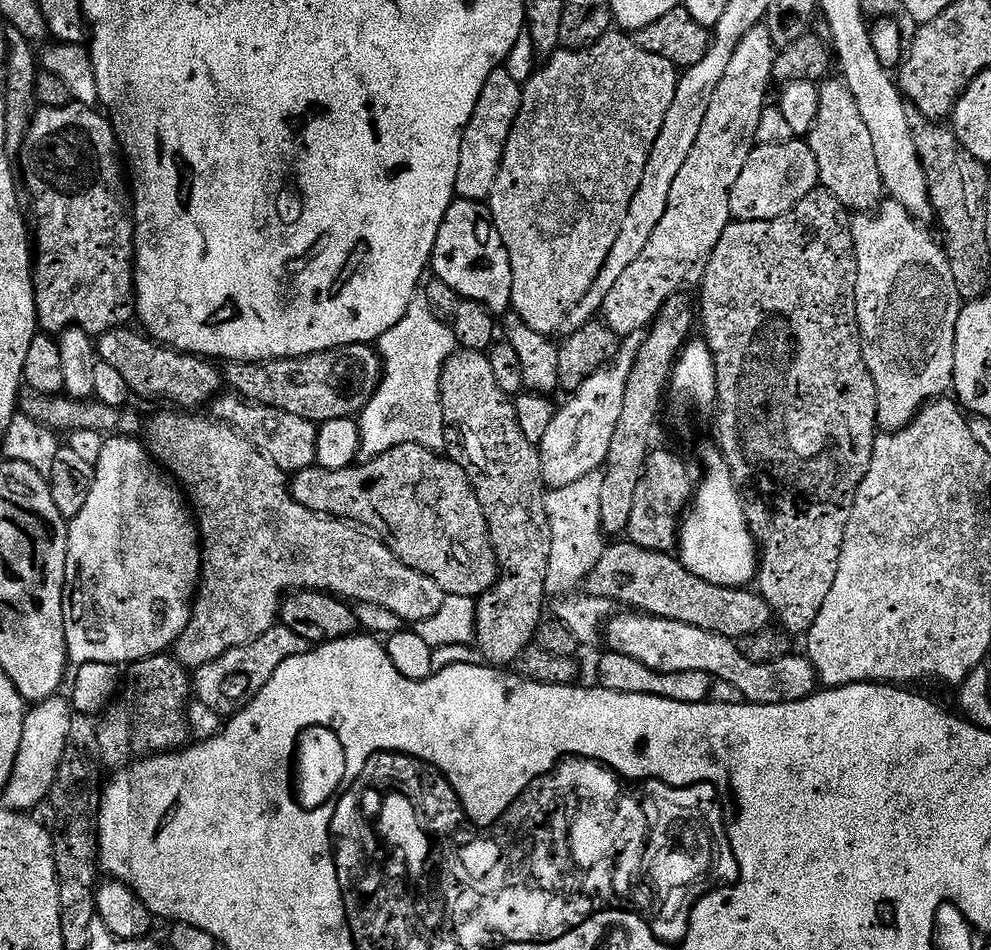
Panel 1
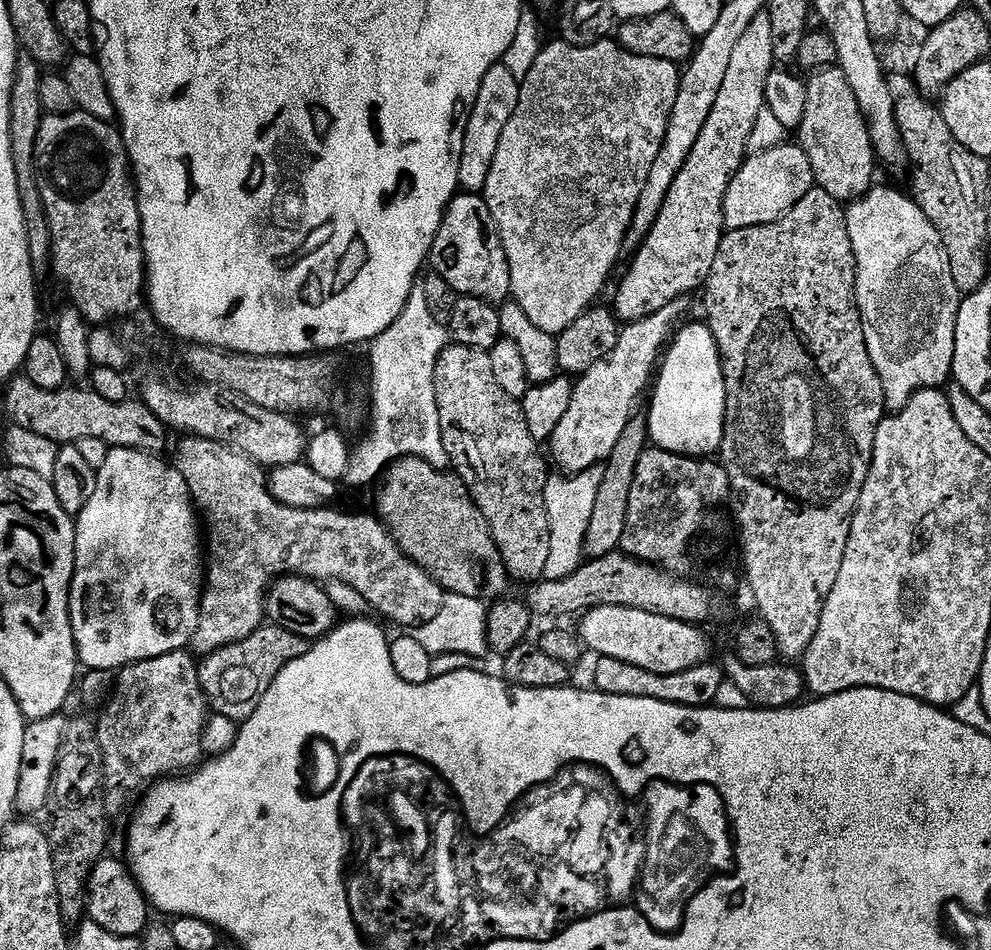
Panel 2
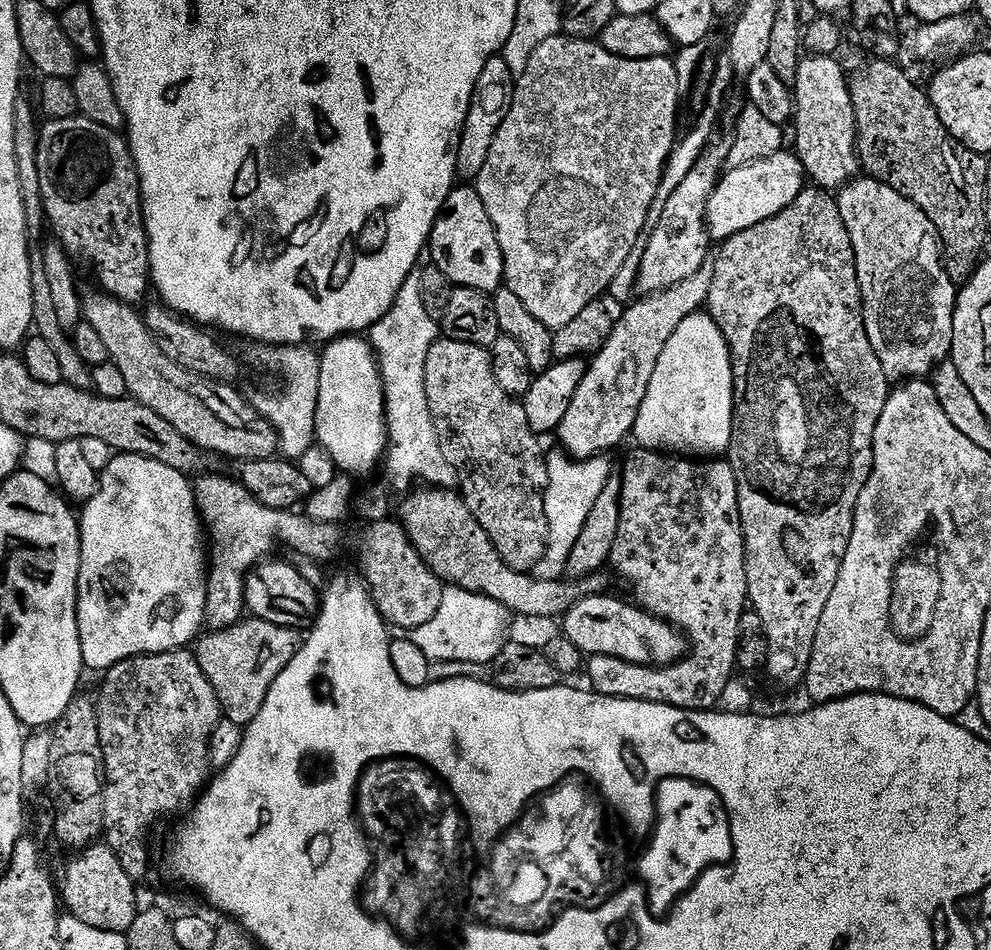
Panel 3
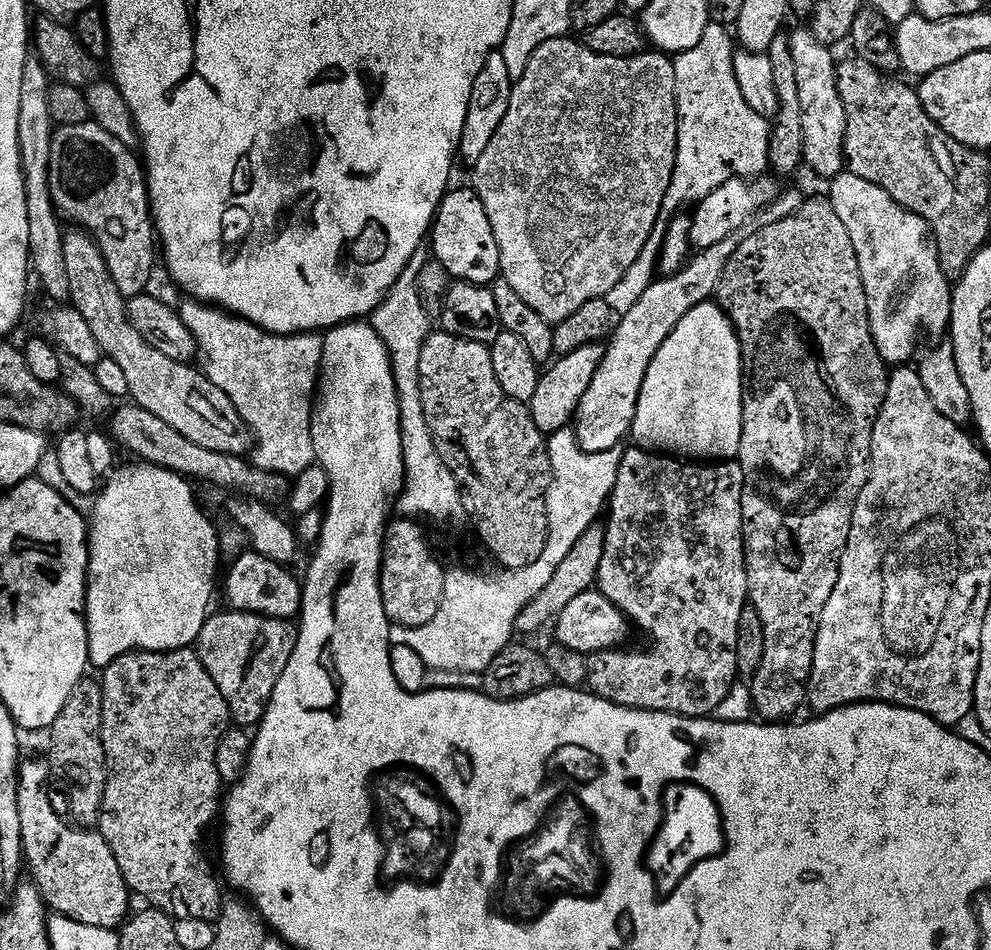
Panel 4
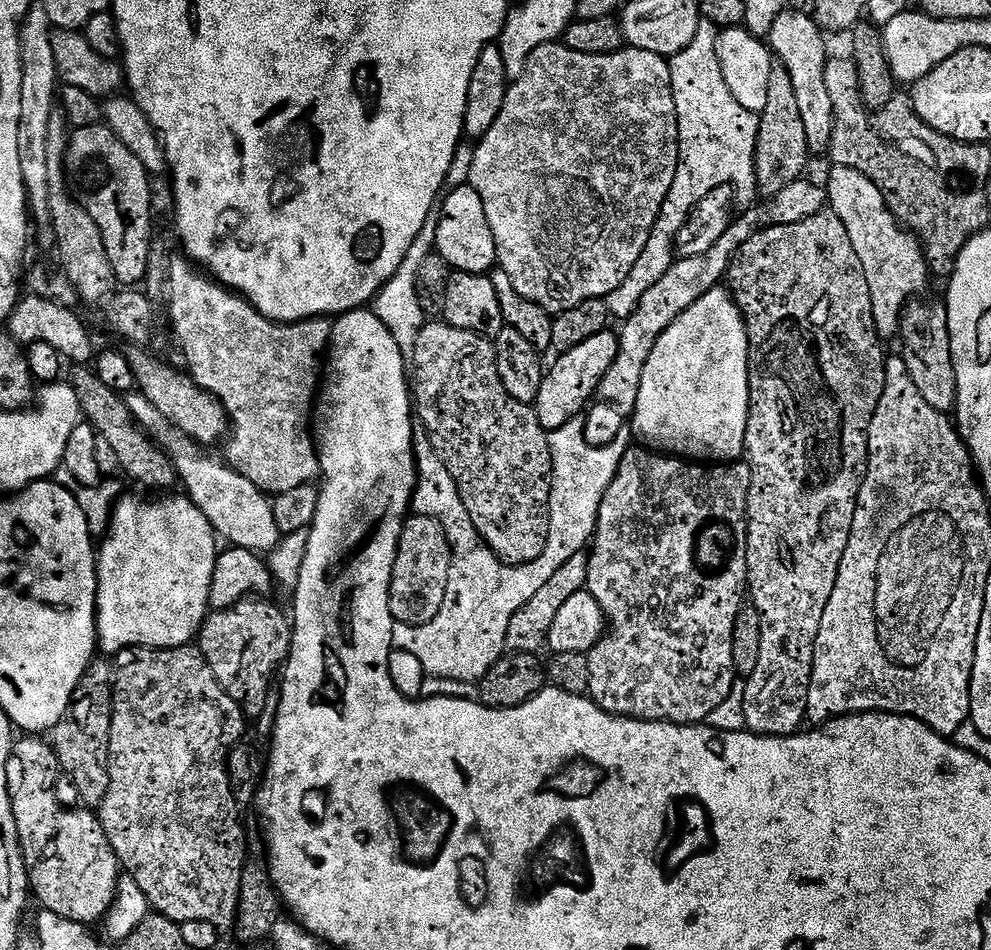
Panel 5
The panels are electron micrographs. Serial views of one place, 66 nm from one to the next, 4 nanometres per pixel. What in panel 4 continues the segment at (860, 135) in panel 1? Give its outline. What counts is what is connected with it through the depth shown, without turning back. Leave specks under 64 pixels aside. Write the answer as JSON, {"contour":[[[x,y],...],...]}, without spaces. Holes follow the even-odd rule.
{"contour":[[[810,30],[791,33],[790,43],[798,82],[798,99],[802,106],[803,163],[807,166],[809,164],[820,176],[835,178],[846,168],[844,143],[848,125],[846,106],[842,106],[842,94],[838,94],[838,60],[832,57],[833,49],[829,45],[820,44]]]}

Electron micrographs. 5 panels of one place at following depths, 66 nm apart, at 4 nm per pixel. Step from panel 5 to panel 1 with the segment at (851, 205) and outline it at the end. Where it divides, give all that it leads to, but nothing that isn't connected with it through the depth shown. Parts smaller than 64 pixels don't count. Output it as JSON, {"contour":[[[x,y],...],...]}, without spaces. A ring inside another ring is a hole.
{"contour":[[[885,199],[871,214],[852,220],[853,242],[857,256],[857,318],[860,323],[862,354],[878,394],[877,425],[884,432],[897,432],[912,421],[928,403],[945,395],[953,387],[954,346],[960,317],[961,298],[954,286],[948,253],[943,243],[927,232],[896,200]]]}

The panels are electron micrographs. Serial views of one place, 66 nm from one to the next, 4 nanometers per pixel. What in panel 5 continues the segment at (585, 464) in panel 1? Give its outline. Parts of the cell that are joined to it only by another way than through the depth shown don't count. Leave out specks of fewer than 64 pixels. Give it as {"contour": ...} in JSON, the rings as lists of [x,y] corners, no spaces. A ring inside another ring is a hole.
{"contour":[[[801,178],[788,184],[772,199],[760,203],[747,207],[741,216],[739,213],[725,234],[722,234],[719,241],[710,250],[706,250],[706,253],[691,258],[675,259],[675,263],[641,296],[638,306],[625,322],[624,329],[619,329],[620,353],[618,358],[614,358],[614,366],[606,370],[606,378],[602,378],[600,383],[598,396],[604,401],[601,404],[593,403],[583,419],[584,437],[588,444],[594,446],[609,444],[614,442],[614,438],[618,438],[620,432],[625,431],[638,402],[638,390],[642,386],[642,370],[646,370],[650,350],[654,350],[658,338],[662,338],[664,331],[681,314],[725,279],[728,268],[740,248],[762,229],[794,225],[813,218],[827,207],[828,193],[821,183],[818,185],[808,181],[808,178]]]}

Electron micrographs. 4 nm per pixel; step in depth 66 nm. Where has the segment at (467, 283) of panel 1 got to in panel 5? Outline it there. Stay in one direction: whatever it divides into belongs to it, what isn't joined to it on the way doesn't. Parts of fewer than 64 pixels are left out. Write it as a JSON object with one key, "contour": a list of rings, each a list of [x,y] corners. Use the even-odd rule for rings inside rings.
{"contour":[[[469,183],[451,189],[439,205],[438,216],[435,251],[450,267],[470,274],[488,274],[497,267],[494,230],[490,230],[490,222],[486,222],[486,206],[482,206],[478,190],[474,190]]]}

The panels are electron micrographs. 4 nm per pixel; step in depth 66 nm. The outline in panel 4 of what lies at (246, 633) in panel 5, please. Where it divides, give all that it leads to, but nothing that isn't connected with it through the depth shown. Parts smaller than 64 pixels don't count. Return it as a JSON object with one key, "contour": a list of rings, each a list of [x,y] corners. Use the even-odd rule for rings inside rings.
{"contour":[[[223,611],[217,616],[216,613],[209,615],[194,651],[200,655],[210,678],[214,678],[214,686],[222,690],[233,721],[240,726],[256,726],[264,719],[278,678],[282,678],[286,666],[290,666],[298,642],[298,628],[295,623],[253,612]]]}

